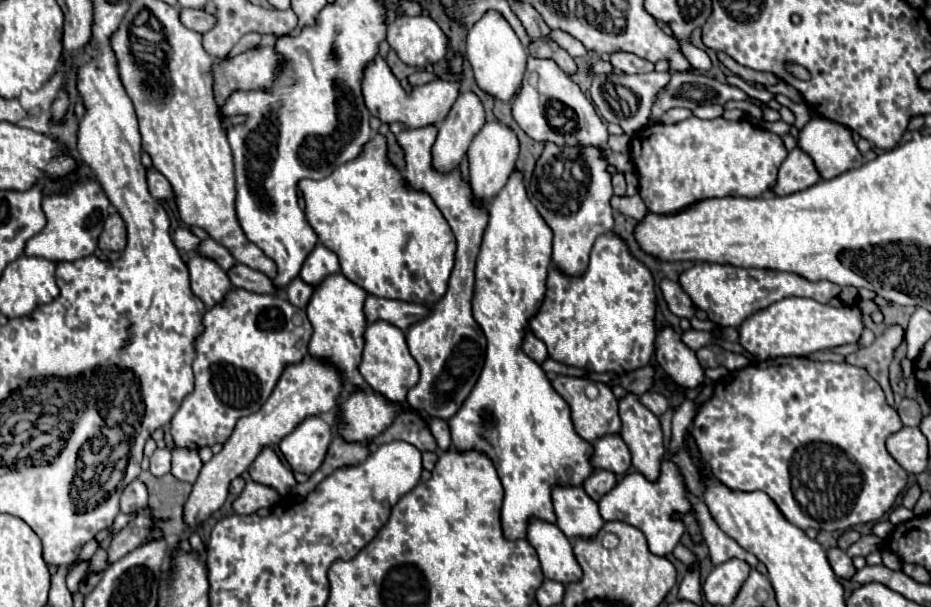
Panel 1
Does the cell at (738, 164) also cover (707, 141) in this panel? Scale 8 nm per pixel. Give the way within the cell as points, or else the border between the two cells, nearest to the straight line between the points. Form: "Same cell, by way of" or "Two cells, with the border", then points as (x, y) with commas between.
Same cell, by way of (726, 146)

